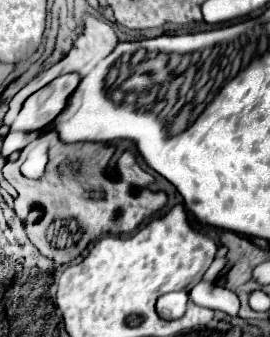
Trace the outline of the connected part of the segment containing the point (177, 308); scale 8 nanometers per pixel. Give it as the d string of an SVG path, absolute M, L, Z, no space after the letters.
M188 292L162 294L162 298L158 298L156 302L156 312L164 320L176 320L176 318L182 318L186 304L188 304Z

